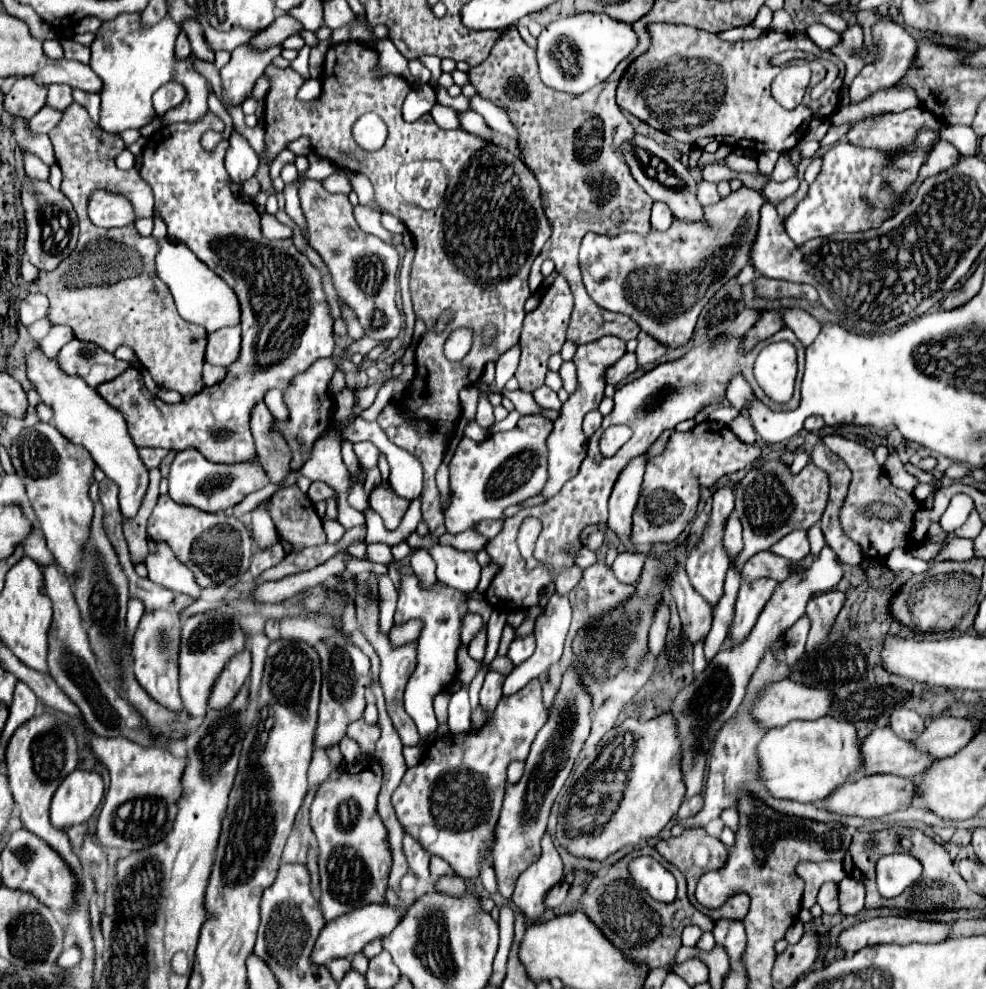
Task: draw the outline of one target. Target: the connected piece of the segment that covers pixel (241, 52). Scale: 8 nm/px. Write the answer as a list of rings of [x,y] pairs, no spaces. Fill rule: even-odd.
[[[247,44],[235,48],[231,52],[229,64],[225,64],[219,72],[221,76],[221,100],[223,106],[229,110],[233,106],[241,106],[249,92],[253,90],[255,80],[263,74],[269,62],[279,56],[281,46],[273,46],[269,50],[255,50]]]

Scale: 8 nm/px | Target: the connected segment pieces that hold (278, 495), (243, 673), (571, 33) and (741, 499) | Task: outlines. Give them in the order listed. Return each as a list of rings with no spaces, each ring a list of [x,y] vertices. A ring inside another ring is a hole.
[[[297,484],[275,492],[267,500],[265,508],[273,518],[279,538],[289,542],[293,552],[327,542],[321,518],[317,516],[313,502],[299,490]]]
[[[247,648],[243,652],[237,652],[229,662],[227,668],[219,674],[219,680],[215,680],[209,696],[209,708],[223,710],[233,700],[233,696],[239,692],[243,682],[249,678],[251,672],[251,654]]]
[[[579,12],[575,16],[559,18],[543,28],[543,32],[537,38],[537,62],[539,62],[539,74],[545,86],[553,90],[561,90],[567,94],[583,94],[591,90],[593,86],[607,80],[617,64],[627,58],[635,48],[639,40],[627,22],[611,20],[607,14],[593,14],[593,12]],[[559,40],[571,40],[575,44],[575,52],[579,52],[579,76],[563,76],[563,72],[547,72],[547,56],[555,56],[555,44]]]
[[[765,460],[751,468],[735,492],[735,514],[743,524],[743,550],[735,558],[735,570],[741,574],[745,560],[755,552],[769,550],[795,528],[811,528],[823,514],[829,498],[827,472],[809,462],[799,474],[791,474],[783,460]]]

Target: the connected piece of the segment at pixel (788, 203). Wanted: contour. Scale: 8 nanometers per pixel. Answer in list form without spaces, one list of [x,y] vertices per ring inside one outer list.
[[[803,180],[801,186],[799,186],[799,190],[797,190],[795,194],[791,194],[789,198],[785,198],[783,202],[777,204],[777,214],[779,214],[783,220],[787,220],[787,216],[789,216],[789,214],[797,208],[797,204],[807,196],[807,190],[809,190],[809,184]]]

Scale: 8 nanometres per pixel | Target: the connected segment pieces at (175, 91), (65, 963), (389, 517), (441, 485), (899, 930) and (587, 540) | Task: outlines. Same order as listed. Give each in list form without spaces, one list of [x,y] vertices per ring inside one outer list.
[[[167,82],[153,94],[153,106],[155,106],[157,114],[161,116],[167,110],[179,106],[185,98],[187,98],[187,90],[183,86],[179,86],[177,82]]]
[[[71,946],[71,948],[67,948],[67,950],[61,952],[61,956],[59,956],[59,960],[57,960],[57,966],[61,966],[61,968],[71,968],[71,966],[75,966],[79,960],[81,960],[81,952]]]
[[[381,482],[369,496],[369,506],[383,518],[385,528],[395,530],[409,508],[407,500],[396,496],[389,484]]]
[[[441,464],[439,472],[437,472],[437,488],[441,494],[441,504],[449,502],[449,470],[445,464]]]
[[[879,916],[865,922],[859,922],[839,936],[839,946],[845,950],[845,954],[853,954],[865,946],[873,944],[911,944],[911,942],[941,942],[949,938],[951,932],[949,922],[933,922],[933,920],[921,920],[915,916]]]
[[[593,524],[591,528],[585,528],[583,530],[583,536],[581,536],[581,544],[587,546],[589,550],[597,550],[603,542],[603,532],[605,532],[607,526],[603,524]]]

